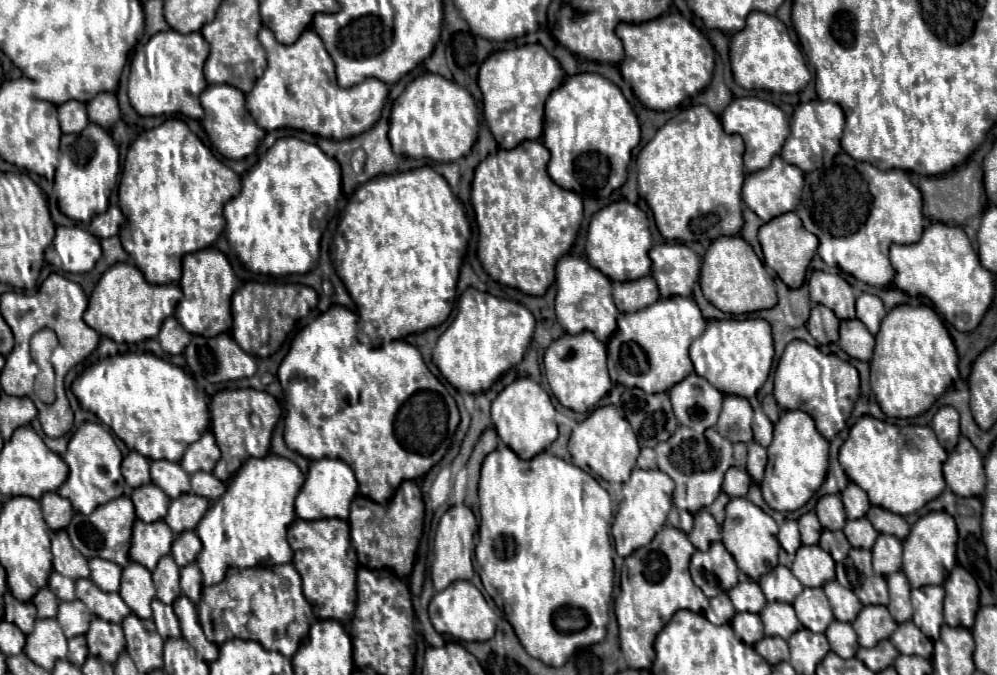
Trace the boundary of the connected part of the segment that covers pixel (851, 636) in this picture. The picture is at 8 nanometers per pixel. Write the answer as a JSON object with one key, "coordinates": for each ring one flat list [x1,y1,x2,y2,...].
{"coordinates":[[833,620,831,626,825,630,825,636,829,640,831,650,835,654,839,654,841,658,853,658,855,656,859,644,857,644,857,634,849,622]]}

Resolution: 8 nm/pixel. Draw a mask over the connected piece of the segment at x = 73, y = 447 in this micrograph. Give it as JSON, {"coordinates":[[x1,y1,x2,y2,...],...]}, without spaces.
{"coordinates":[[93,422,81,424,77,428,77,432,73,434,73,438,69,440,67,452,63,456,63,460,69,466,69,478,57,490,59,496,67,498,73,504,73,510,81,512,81,514,91,514,103,502,123,496,127,486,121,476,121,458,123,456,109,430,105,430,103,426,93,424]]}

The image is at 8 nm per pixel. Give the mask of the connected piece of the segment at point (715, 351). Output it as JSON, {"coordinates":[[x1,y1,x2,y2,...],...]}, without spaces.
{"coordinates":[[709,320,707,330,699,336,691,348,689,356,693,360,695,372,707,378,723,394,735,394,743,398,753,398,757,390,769,376,773,362,773,338,771,326,765,320]]}

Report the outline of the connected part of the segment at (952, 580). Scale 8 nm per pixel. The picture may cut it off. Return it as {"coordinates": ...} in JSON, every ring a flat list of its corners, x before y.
{"coordinates":[[955,566,945,582,945,592,945,622,949,626,971,628,979,610,979,588,975,578,963,566]]}

